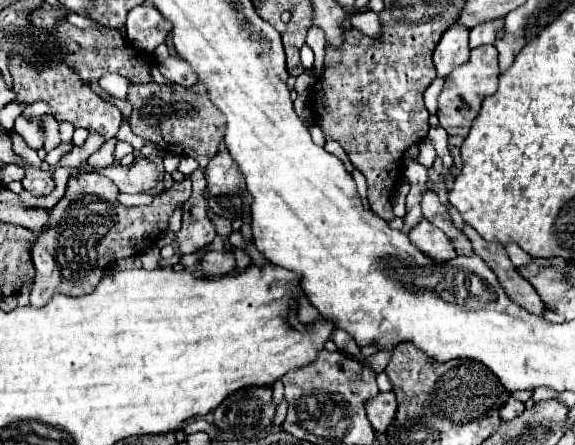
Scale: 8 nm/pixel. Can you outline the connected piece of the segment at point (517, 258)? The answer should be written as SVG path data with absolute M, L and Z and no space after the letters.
M506 243L504 249L506 249L510 261L512 261L516 267L522 267L522 265L526 265L526 263L532 261L532 257L530 257L528 253L524 253L524 251L522 251L518 245L514 245L514 243Z

